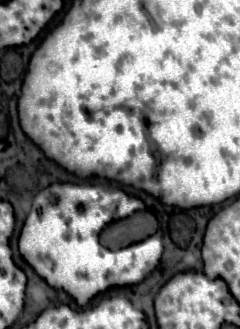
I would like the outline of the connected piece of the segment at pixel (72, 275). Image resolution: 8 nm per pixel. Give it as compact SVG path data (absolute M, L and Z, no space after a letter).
M52 184L38 192L32 202L20 232L20 254L52 288L64 290L84 306L108 288L142 282L158 266L162 256L160 232L116 252L106 250L98 242L98 234L106 224L143 209L145 204L142 200L128 196L118 188L94 184Z

